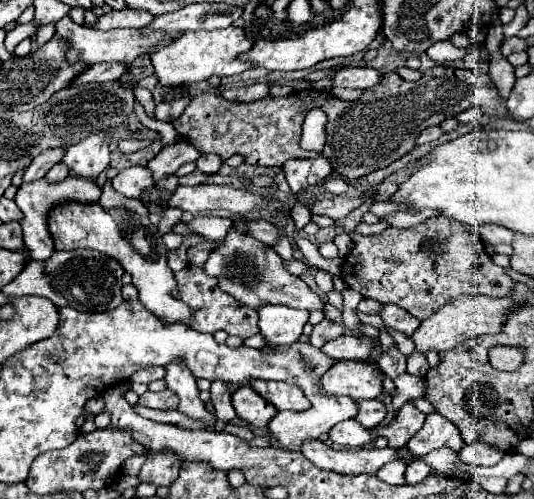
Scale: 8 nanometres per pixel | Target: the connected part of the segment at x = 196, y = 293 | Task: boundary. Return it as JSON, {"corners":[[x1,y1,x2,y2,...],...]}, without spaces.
{"corners":[[185,266,181,272,175,272,175,280,177,280,177,288,171,290,171,296,185,302,191,308,191,320,187,322,189,328,197,330,197,332,217,332,217,330,225,330,231,336,239,336,239,338,249,338,253,334,259,332,257,328,257,312,249,310,249,306,241,304,239,300,235,300,233,296,225,294,219,284,217,278,211,278,203,272,203,266]]}

